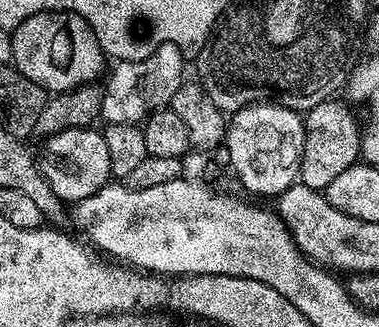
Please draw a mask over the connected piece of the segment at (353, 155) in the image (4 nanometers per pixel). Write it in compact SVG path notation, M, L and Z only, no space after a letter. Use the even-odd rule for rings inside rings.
M330 100L323 104L315 104L315 108L311 108L304 115L305 143L299 182L300 185L318 192L324 192L327 184L335 180L335 176L347 172L347 168L358 165L361 158L362 123L360 121L357 123L352 105L337 101Z

